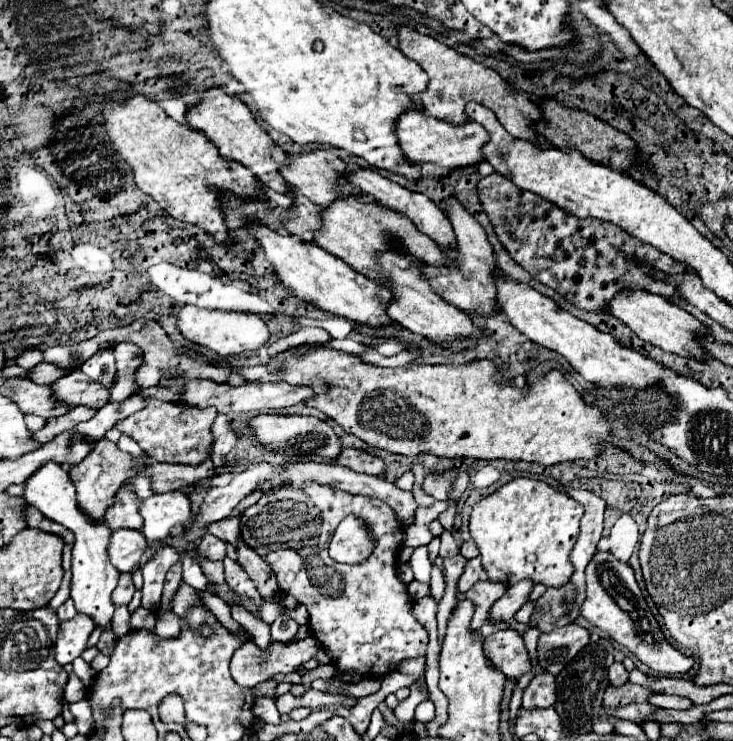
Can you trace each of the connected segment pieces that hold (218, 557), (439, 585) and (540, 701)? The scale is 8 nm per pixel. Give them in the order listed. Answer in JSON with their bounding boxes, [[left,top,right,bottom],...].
[[199,533,225,561],[431,565,445,605],[523,671,555,707]]

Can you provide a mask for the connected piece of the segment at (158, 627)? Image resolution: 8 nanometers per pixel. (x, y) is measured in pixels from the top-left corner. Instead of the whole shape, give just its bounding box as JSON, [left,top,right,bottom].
[154,611,179,637]

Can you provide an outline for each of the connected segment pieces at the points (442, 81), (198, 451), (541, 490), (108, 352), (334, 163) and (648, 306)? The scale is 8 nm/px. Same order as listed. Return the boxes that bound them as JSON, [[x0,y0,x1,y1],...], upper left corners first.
[[397,25,541,141],[115,399,217,465],[469,477,583,587],[81,349,115,377],[279,149,353,205],[607,289,707,359]]

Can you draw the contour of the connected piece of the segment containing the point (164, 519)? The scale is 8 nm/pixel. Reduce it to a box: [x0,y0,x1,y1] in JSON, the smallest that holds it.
[141,491,191,543]

